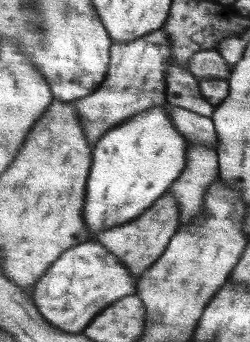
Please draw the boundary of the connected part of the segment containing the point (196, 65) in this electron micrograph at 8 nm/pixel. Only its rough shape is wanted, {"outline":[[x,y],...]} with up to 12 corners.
{"outline":[[216,49],[197,52],[188,71],[199,82],[230,77]]}

